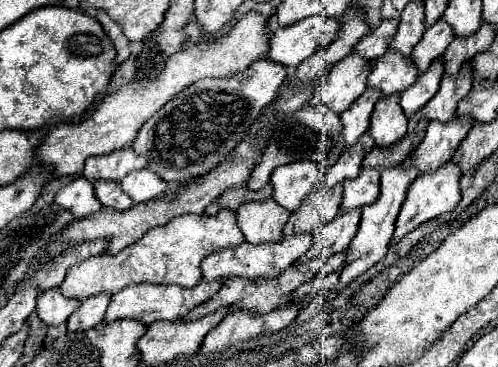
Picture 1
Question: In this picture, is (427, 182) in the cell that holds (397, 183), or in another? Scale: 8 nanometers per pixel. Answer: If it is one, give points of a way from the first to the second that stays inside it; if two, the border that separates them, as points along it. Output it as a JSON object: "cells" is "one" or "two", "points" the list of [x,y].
{"cells":"two","points":[[393,242],[392,237],[398,215],[410,185],[419,174]]}

